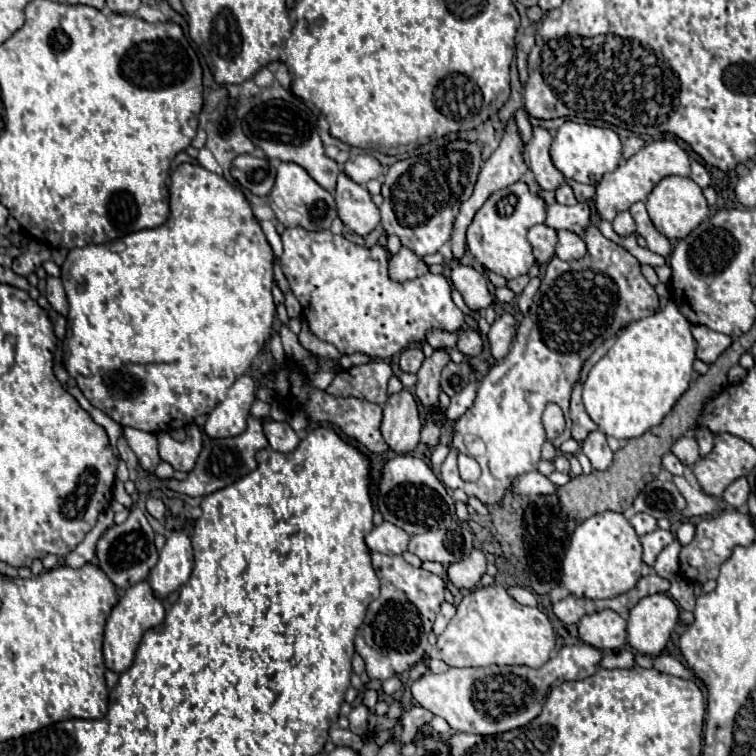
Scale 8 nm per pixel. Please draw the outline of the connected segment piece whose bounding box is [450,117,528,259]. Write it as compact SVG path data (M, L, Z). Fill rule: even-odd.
M512 117L512 119L508 121L508 125L506 125L506 131L504 131L504 137L502 137L498 149L496 149L496 151L490 155L490 159L482 165L482 171L480 171L480 175L478 175L478 183L476 183L476 187L474 187L472 197L470 197L466 203L462 203L460 213L458 213L456 221L454 221L454 231L452 231L452 239L450 239L454 259L460 259L460 257L464 255L464 249L466 249L466 229L468 229L468 225L470 225L474 213L480 209L480 205L484 205L484 201L486 201L496 189L504 189L504 185L512 185L512 181L520 181L526 171L528 171L528 165L526 165L526 159L524 159L524 143L522 143L520 131L518 131L518 127L516 127L516 121L514 121L514 117Z

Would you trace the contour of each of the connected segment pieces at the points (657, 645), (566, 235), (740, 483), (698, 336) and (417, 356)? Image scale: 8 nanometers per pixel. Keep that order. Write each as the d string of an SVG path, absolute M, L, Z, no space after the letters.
M668 595L640 599L628 615L628 643L644 655L660 655L678 623L678 607Z
M558 231L558 245L556 245L556 257L564 261L582 259L586 255L586 243L580 235L572 231Z
M744 477L736 479L726 491L724 491L724 501L732 507L742 507L748 501L748 481Z
M692 325L692 335L698 341L698 349L696 349L696 359L704 361L704 363L714 363L724 349L728 349L728 345L732 343L732 339L724 333L712 331L704 325Z
M408 347L400 355L400 367L406 373L416 373L424 361L424 353L420 347Z

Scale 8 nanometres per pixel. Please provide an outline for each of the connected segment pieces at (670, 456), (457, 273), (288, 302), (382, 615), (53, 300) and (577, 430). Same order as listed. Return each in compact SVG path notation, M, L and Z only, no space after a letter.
M666 453L662 457L662 465L666 471L670 471L672 475L684 475L684 465L678 461L678 457L674 453Z
M456 265L450 275L454 287L462 293L466 305L472 311L482 311L492 305L492 295L488 291L486 277L470 265Z
M288 291L284 297L286 297L286 299L284 299L284 305L286 305L288 317L290 317L290 319L292 319L292 317L300 317L300 313L302 313L302 307L300 307L298 299L292 295L292 291Z
M372 553L372 565L380 579L380 597L368 607L362 635L364 643L356 643L356 651L366 661L370 679L390 679L404 675L414 667L428 649L428 633L444 603L444 581L424 569L414 569L400 555Z
M48 277L46 281L46 299L50 303L50 307L60 313L60 315L68 315L68 301L66 301L66 293L62 287L62 281L58 277Z
M576 381L572 387L572 399L570 399L570 419L572 419L572 437L582 443L588 437L588 433L598 429L598 425L588 417L582 405L580 393L582 393L582 383Z

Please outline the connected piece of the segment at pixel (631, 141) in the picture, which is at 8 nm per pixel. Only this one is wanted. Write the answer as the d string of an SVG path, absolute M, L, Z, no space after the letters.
M636 135L628 137L628 139L624 141L624 159L628 159L632 153L636 153L642 145L644 145L644 141L642 141L640 137L636 137Z

